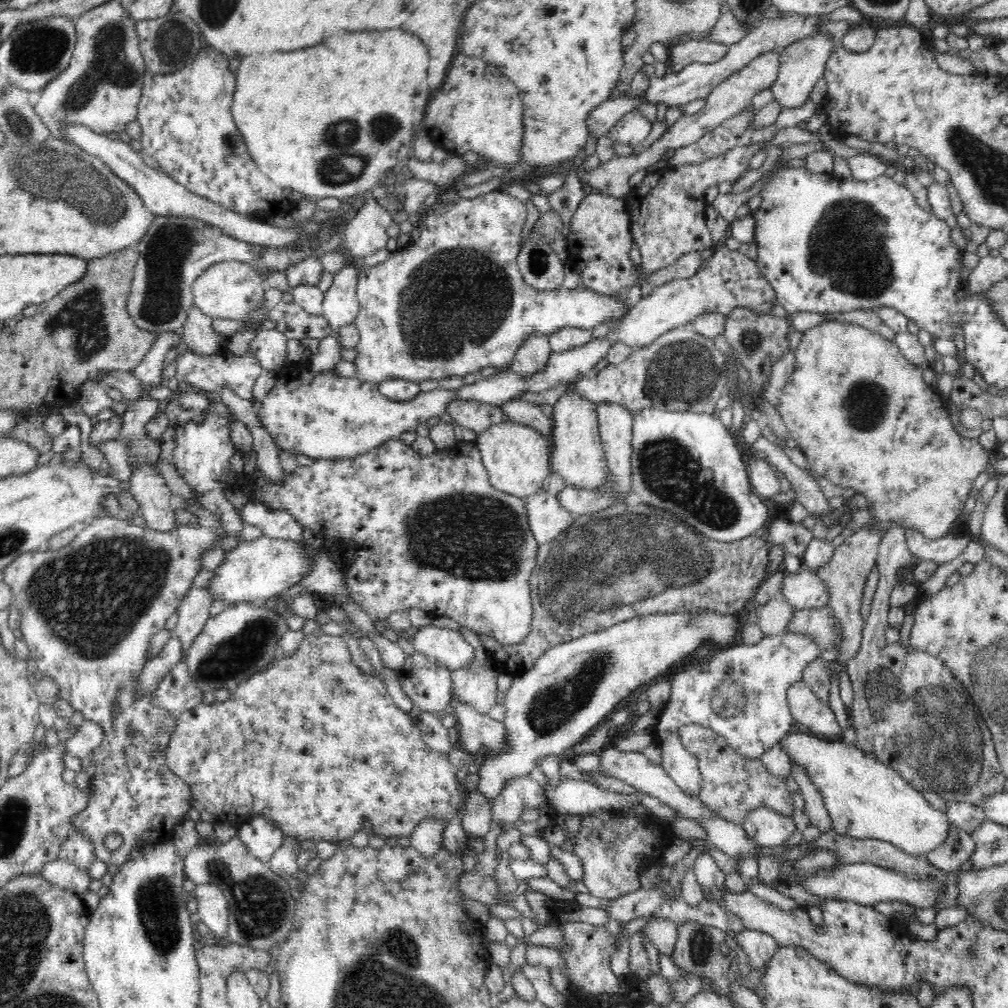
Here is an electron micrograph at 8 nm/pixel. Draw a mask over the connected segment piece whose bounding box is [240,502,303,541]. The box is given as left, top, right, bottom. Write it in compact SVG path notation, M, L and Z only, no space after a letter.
M249 503L242 508L240 518L263 530L263 534L273 539L302 541L302 526L294 515L284 510L269 510L261 504Z

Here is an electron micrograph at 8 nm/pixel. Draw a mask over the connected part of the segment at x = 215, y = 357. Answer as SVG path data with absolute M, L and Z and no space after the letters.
M189 348L184 354L176 358L176 379L180 384L194 385L204 391L221 391L222 387L230 387L241 399L251 400L253 398L253 386L256 380L264 372L264 369L258 365L251 352L246 352L242 356L234 356L227 349L222 352L216 352L212 356L199 356L191 352Z

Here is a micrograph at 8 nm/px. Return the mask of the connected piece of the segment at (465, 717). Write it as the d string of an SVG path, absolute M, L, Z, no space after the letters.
M453 694L449 705L456 713L460 749L472 755L478 752L488 755L508 752L503 723L493 720L487 714L476 712L474 708L458 701Z

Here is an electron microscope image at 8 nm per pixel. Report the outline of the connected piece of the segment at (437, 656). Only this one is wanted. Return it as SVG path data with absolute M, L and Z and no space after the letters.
M427 625L415 630L410 642L414 650L454 671L467 666L474 659L472 647L459 632Z

